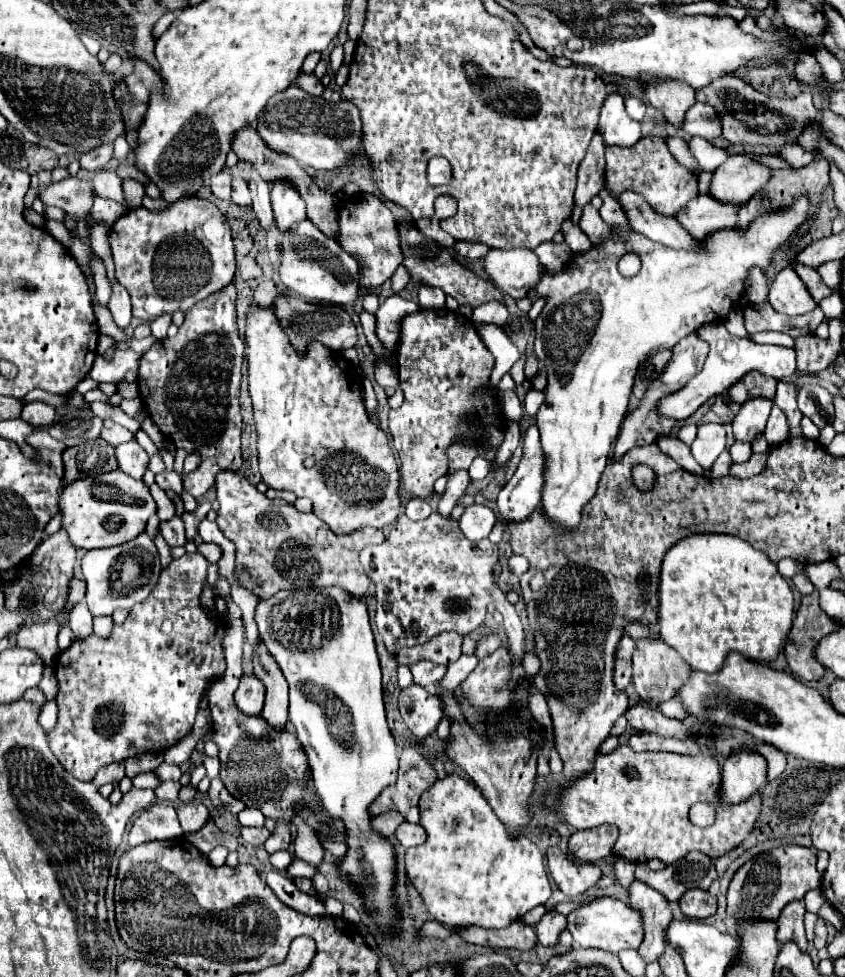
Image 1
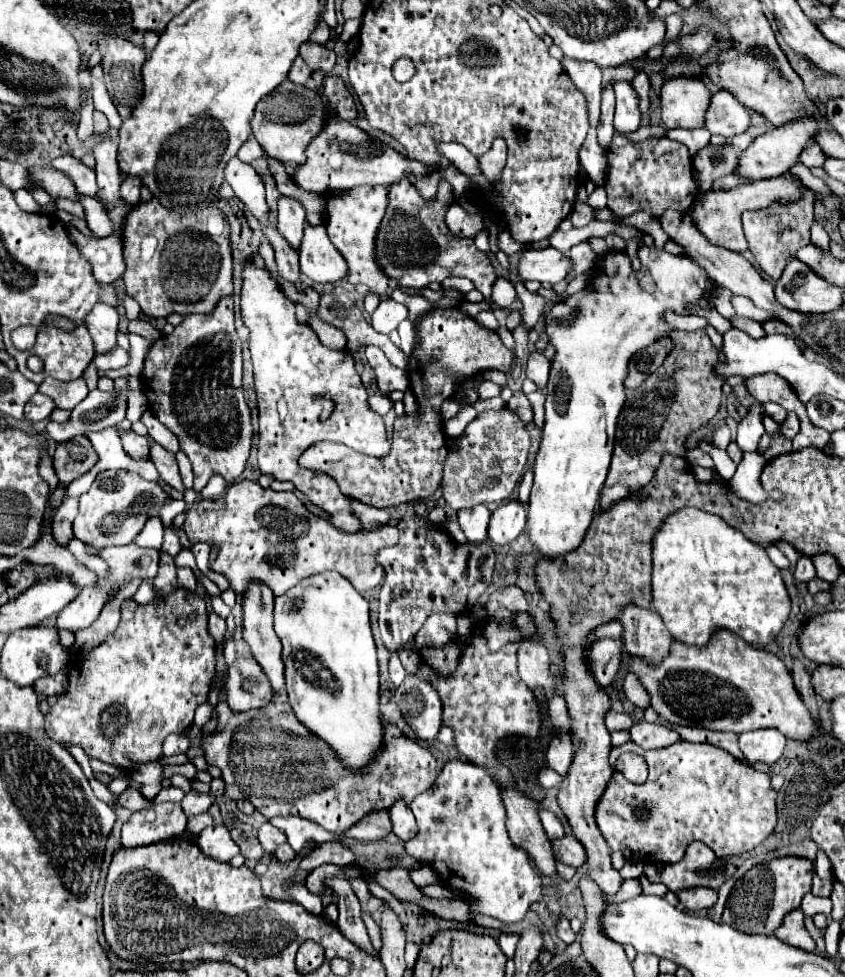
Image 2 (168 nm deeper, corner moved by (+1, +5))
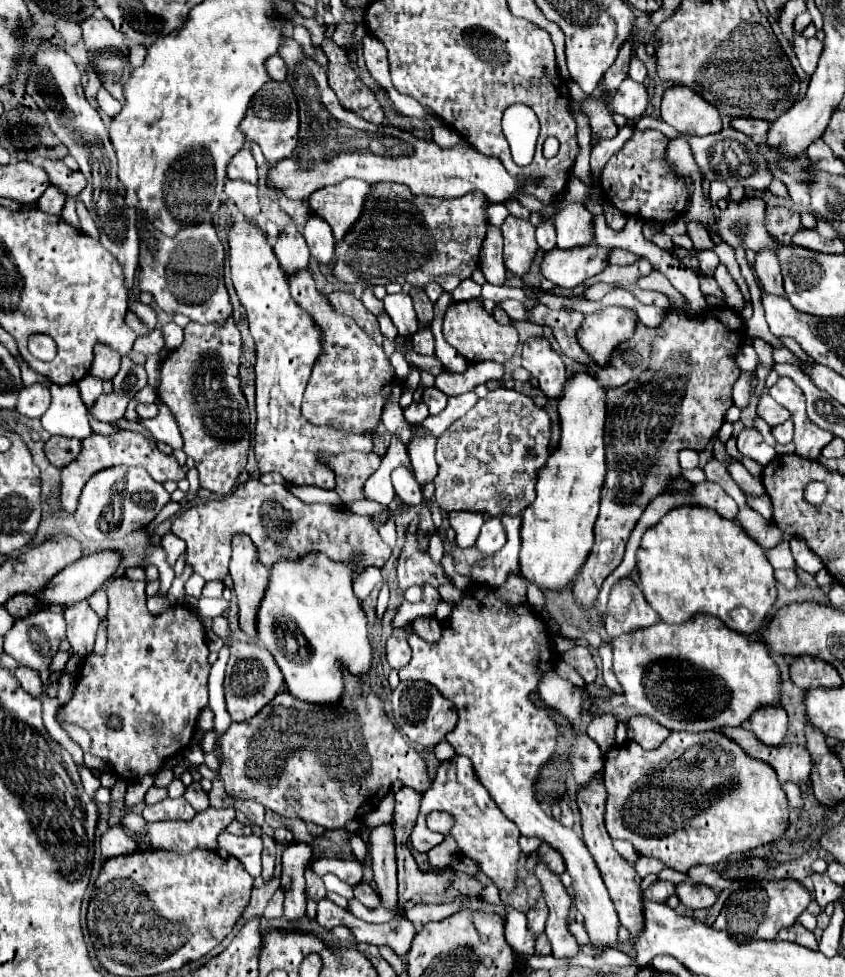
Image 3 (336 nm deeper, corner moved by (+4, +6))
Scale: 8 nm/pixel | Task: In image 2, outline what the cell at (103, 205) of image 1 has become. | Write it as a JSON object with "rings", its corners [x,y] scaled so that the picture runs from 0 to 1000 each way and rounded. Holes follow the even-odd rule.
{"rings":[[[76,159],[76,161],[64,163],[64,165],[62,165],[62,171],[64,171],[64,173],[69,173],[69,175],[73,175],[73,177],[78,177],[78,179],[88,185],[88,189],[90,189],[92,198],[116,204],[114,179],[111,179],[111,175],[109,175],[109,173],[104,173],[97,165],[88,163],[85,159]]]}

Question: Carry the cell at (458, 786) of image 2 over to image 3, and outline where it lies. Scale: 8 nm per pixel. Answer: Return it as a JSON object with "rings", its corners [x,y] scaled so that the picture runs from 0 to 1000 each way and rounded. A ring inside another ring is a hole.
{"rings":[[[538,774],[534,778],[522,780],[517,786],[517,794],[510,802],[510,807],[498,815],[498,831],[493,837],[493,843],[486,852],[486,866],[496,872],[508,872],[512,866],[524,862],[524,854],[510,852],[503,843],[503,837],[512,829],[531,831],[538,837],[538,843],[534,847],[534,856],[543,864],[543,874],[553,878],[562,878],[569,884],[569,890],[574,897],[579,897],[591,911],[609,911],[612,901],[612,882],[617,868],[612,864],[617,852],[614,847],[586,825],[583,817],[579,815],[576,807],[567,800],[560,782],[550,774]]]}

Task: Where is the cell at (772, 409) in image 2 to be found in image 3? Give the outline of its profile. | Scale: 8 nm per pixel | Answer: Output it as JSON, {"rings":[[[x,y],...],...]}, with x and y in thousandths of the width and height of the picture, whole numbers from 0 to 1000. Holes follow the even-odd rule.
{"rings":[[[903,403],[896,416],[896,426],[903,428],[912,438],[927,434],[929,430],[934,430],[934,420],[927,418],[924,414],[920,414],[910,403]]]}

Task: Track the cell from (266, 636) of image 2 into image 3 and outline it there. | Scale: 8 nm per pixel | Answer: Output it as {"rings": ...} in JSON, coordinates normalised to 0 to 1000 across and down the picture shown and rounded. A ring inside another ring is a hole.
{"rings":[[[280,547],[273,559],[276,567],[273,567],[271,585],[283,614],[285,643],[297,653],[302,653],[302,624],[307,624],[307,612],[316,602],[318,583],[309,577],[304,559],[297,555],[292,547]]]}

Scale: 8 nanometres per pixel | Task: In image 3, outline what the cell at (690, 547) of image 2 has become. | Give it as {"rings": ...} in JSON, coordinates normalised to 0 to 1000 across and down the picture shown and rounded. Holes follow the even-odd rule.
{"rings":[[[830,518],[796,520],[775,538],[766,540],[754,563],[754,594],[763,614],[789,639],[806,639],[820,633],[820,628],[832,626],[856,635],[860,643],[886,651],[903,641],[912,620],[920,614],[915,579],[896,555],[891,555],[867,532],[853,530],[846,522]]]}

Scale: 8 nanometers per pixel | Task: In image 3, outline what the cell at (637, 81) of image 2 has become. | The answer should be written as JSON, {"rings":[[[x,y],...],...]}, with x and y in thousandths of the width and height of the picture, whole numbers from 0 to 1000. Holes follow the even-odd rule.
{"rings":[[[754,57],[747,61],[744,80],[747,80],[747,82],[751,82],[751,84],[763,84],[763,80],[766,80],[766,70],[763,70],[763,66],[761,66]]]}

